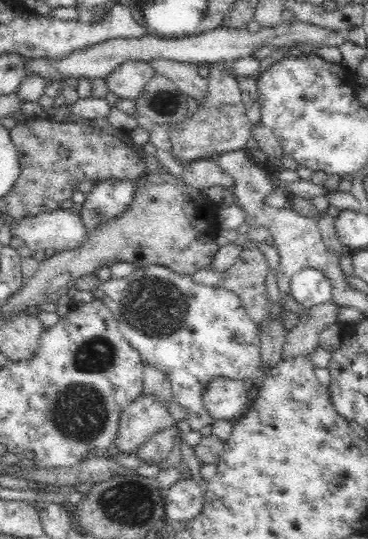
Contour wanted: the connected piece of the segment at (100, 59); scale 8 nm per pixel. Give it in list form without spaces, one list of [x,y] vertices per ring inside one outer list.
[[[294,20],[290,23],[279,23],[274,27],[261,27],[253,32],[244,28],[229,28],[228,26],[217,26],[213,30],[205,32],[195,32],[181,37],[167,37],[157,35],[135,36],[135,38],[114,38],[91,45],[83,50],[73,51],[69,56],[62,59],[28,58],[26,60],[26,72],[34,72],[48,82],[62,76],[69,78],[74,76],[85,76],[85,78],[106,79],[120,64],[128,60],[147,61],[153,59],[167,59],[177,62],[191,63],[197,66],[208,63],[233,62],[234,60],[253,56],[253,54],[263,47],[293,46],[293,44],[319,44],[319,46],[338,47],[347,40],[347,33],[326,29],[314,24],[299,22]]]

